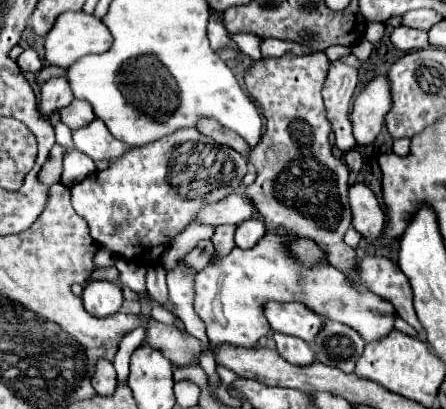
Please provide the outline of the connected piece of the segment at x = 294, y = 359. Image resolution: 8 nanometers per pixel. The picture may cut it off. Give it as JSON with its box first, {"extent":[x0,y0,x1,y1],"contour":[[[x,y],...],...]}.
{"extent":[274,333,314,365],"contour":[[[274,333],[274,341],[276,341],[276,351],[292,365],[310,365],[314,361],[314,353],[310,349],[310,345],[298,337],[290,337],[290,335],[282,335],[282,333]]]}

